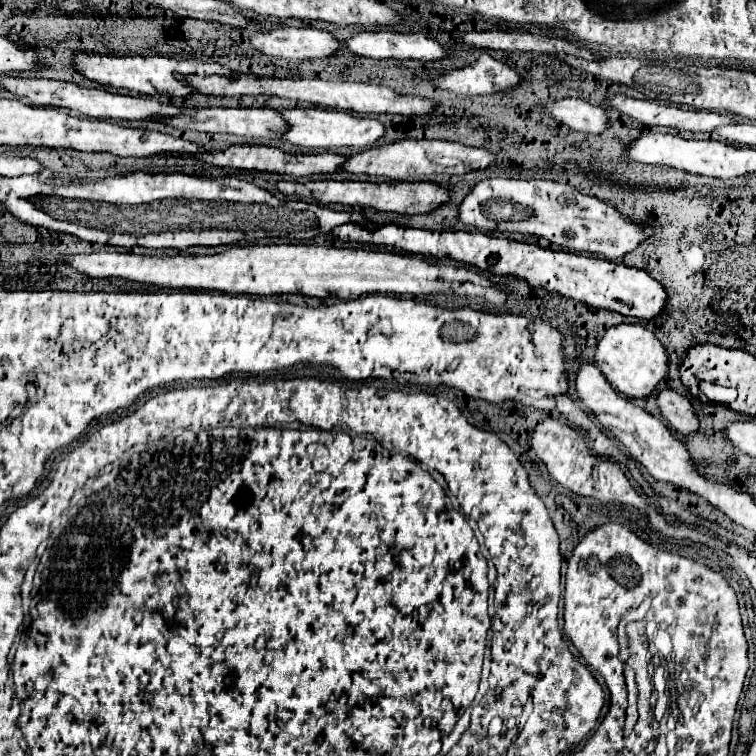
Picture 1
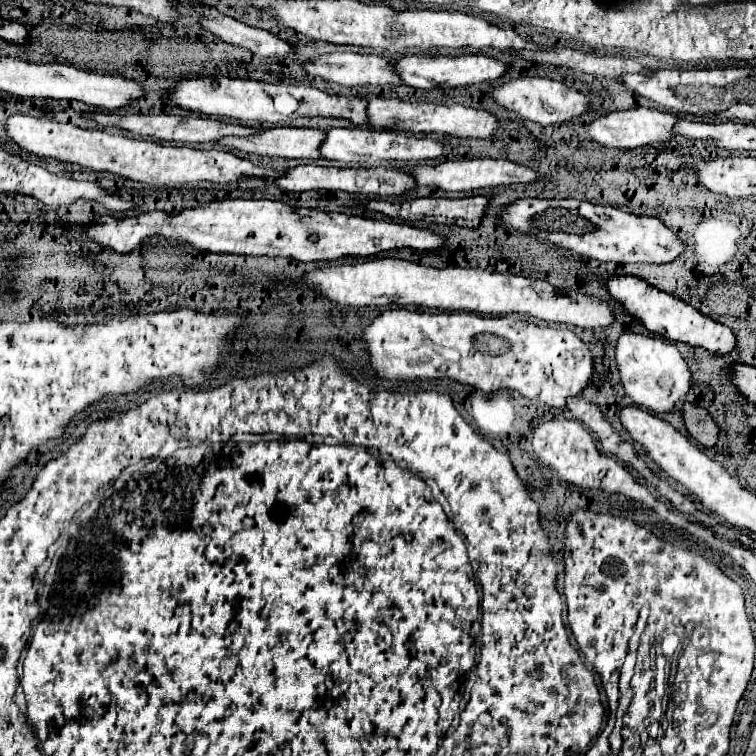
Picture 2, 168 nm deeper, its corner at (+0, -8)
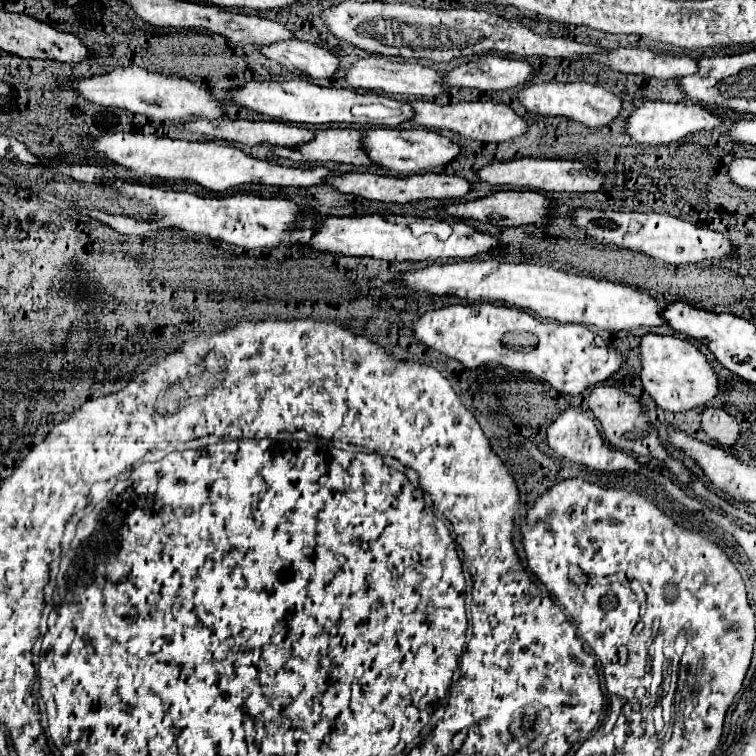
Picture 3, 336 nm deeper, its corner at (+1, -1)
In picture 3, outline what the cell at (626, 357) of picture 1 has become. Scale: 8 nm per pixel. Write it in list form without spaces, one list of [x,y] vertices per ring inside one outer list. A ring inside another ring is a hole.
[[[647,332],[639,340],[641,384],[653,402],[669,412],[685,412],[709,402],[717,394],[717,376],[707,364],[703,352],[677,336]]]

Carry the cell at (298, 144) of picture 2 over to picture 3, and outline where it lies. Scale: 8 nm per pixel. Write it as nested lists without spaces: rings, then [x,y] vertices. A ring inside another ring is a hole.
[[[325,128],[315,130],[313,140],[303,146],[285,148],[271,146],[273,154],[293,162],[345,162],[355,166],[369,166],[367,154],[361,150],[361,132],[355,128]]]

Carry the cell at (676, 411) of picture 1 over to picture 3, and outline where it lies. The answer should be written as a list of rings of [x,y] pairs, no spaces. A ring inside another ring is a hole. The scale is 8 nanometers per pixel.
[[[705,408],[701,412],[701,428],[711,440],[715,440],[721,446],[735,444],[739,436],[739,426],[735,418],[731,418],[721,408]]]

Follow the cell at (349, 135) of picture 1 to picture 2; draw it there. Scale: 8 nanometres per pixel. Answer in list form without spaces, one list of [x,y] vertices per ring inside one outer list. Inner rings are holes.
[[[340,127],[340,129],[330,129],[326,133],[326,141],[320,147],[320,153],[324,159],[334,159],[342,161],[346,165],[368,165],[376,161],[430,161],[430,159],[440,159],[444,155],[444,145],[438,139],[432,137],[406,137],[394,131],[374,131],[370,127]]]

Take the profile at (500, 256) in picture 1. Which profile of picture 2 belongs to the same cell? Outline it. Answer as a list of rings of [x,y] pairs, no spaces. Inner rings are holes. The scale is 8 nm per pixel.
[[[612,277],[608,279],[608,291],[612,293],[612,297],[616,301],[620,301],[624,305],[624,309],[638,321],[642,323],[648,331],[658,333],[670,341],[680,341],[692,347],[702,347],[714,355],[728,355],[736,349],[736,337],[734,331],[726,325],[720,325],[716,321],[712,321],[710,317],[702,315],[698,309],[690,307],[688,303],[662,293],[650,285],[646,285],[646,281],[638,279],[638,277]]]

